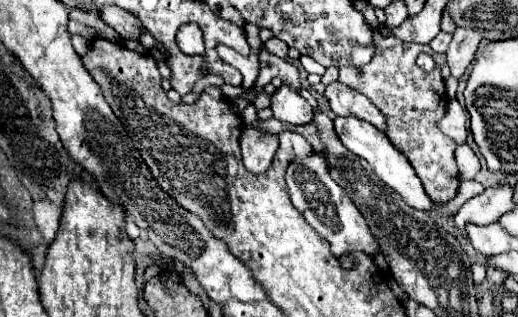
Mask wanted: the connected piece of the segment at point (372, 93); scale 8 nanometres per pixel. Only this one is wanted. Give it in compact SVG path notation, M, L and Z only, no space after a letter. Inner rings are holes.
M371 26L371 30L375 56L365 66L339 68L339 82L365 94L387 116L387 136L415 168L427 196L433 202L449 202L455 198L459 188L459 168L453 156L457 146L455 140L445 136L437 126L447 108L447 92L441 78L441 64L445 64L445 54L437 54L429 46L407 44L393 34L383 36L377 26ZM421 52L433 56L437 66L431 72L425 72L417 66L415 60Z

